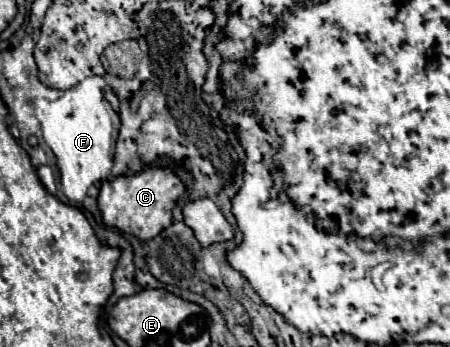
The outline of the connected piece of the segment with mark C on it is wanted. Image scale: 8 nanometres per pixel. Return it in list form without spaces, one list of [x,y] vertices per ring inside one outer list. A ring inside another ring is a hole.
[[[152,164],[140,174],[118,176],[112,182],[104,182],[98,196],[98,208],[106,226],[134,234],[140,240],[150,240],[172,224],[172,208],[184,192],[182,180],[170,168]]]

